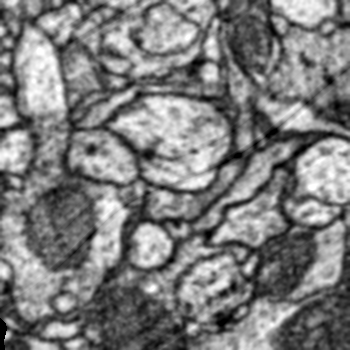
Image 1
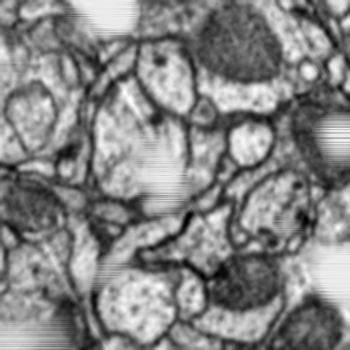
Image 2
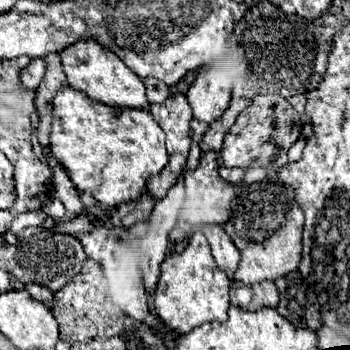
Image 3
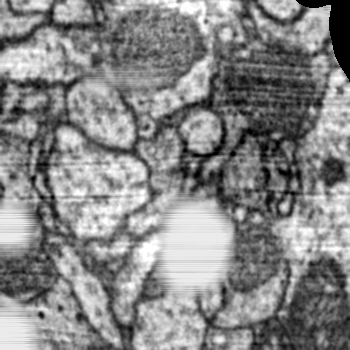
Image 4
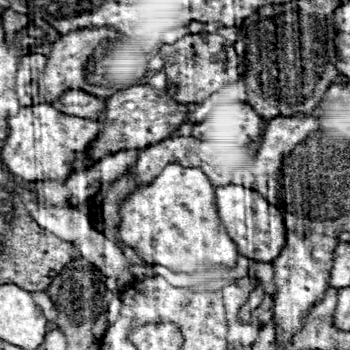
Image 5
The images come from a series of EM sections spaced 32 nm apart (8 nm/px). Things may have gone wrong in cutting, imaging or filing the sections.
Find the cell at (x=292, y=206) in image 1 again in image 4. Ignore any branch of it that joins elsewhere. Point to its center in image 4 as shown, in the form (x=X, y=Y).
(x=211, y=297)

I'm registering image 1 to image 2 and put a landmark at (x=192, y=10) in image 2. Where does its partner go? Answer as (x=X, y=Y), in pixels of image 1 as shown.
(x=39, y=175)

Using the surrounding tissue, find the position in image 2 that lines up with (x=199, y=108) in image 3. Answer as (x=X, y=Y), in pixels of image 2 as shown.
(x=236, y=148)

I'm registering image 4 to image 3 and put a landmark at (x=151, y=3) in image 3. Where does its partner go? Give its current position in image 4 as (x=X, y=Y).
(x=153, y=43)

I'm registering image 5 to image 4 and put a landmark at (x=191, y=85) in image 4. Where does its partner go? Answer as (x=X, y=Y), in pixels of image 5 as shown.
(x=283, y=137)

